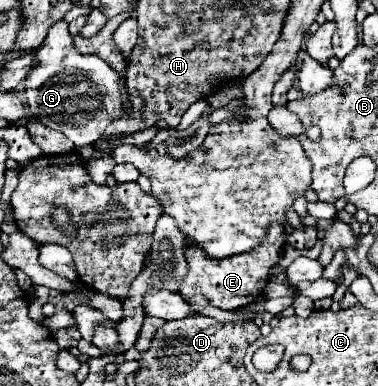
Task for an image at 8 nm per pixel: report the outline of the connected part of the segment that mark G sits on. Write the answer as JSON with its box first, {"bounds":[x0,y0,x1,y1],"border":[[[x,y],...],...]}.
{"bounds":[24,21,128,147],"border":[[[58,21],[56,25],[50,27],[44,45],[36,51],[34,55],[34,67],[24,79],[24,93],[26,93],[26,105],[38,121],[42,121],[46,127],[62,131],[76,147],[84,145],[94,145],[104,129],[110,125],[110,121],[120,119],[122,115],[122,103],[128,97],[126,89],[120,89],[120,77],[118,73],[100,57],[96,55],[80,55],[76,47],[70,41],[68,33],[68,23]]]}

